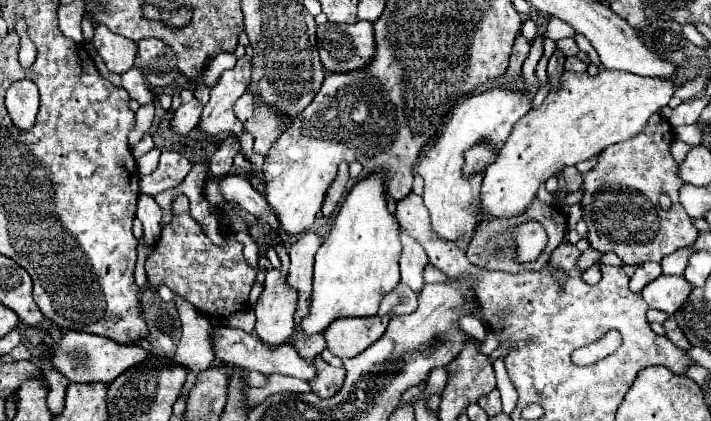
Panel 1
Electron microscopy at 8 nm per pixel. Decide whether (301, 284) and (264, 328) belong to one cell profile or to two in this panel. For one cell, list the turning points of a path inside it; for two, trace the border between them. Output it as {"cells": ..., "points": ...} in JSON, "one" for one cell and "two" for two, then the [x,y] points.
{"cells":"two","points":[[286,278],[289,287],[292,287],[292,290],[295,290],[297,294],[296,309],[294,312],[295,331]]}

